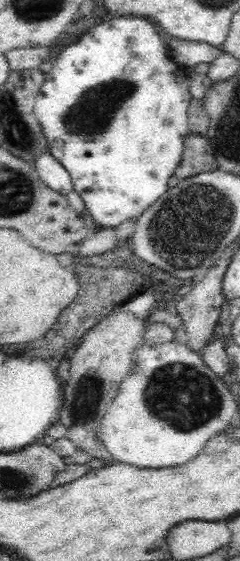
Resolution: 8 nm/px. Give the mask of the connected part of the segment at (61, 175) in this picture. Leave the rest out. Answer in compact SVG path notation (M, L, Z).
M43 153L34 160L36 171L43 184L62 193L63 196L71 194L73 185L67 169L51 153Z

